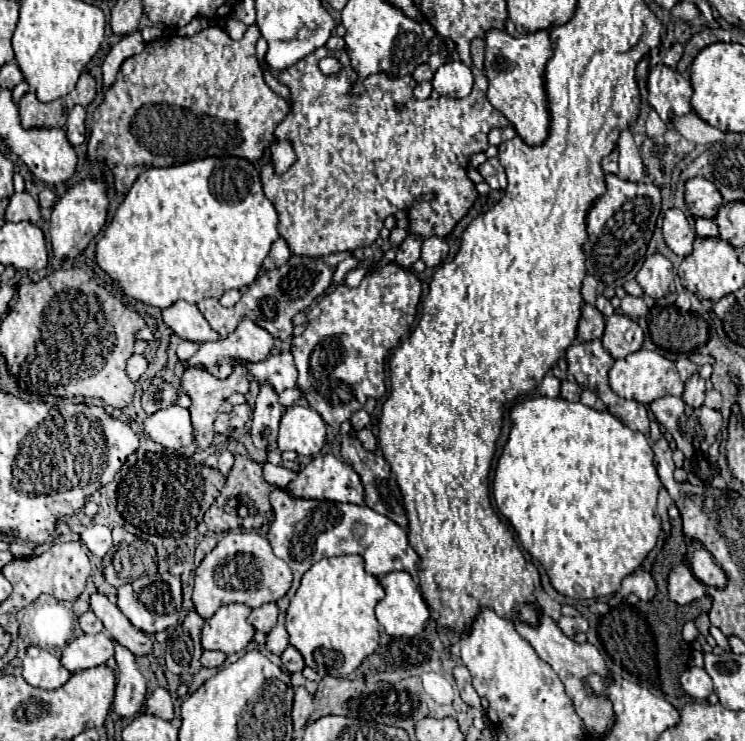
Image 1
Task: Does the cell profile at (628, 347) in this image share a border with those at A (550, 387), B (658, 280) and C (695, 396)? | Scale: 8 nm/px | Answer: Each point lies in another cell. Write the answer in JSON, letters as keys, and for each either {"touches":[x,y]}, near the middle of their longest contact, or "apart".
{"A":"apart","B":"apart","C":"apart"}

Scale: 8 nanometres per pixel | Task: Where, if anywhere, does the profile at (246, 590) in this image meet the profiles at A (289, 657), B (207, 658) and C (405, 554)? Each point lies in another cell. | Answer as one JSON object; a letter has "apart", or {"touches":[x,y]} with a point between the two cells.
{"A":"apart","B":"apart","C":{"touches":[282,560]}}

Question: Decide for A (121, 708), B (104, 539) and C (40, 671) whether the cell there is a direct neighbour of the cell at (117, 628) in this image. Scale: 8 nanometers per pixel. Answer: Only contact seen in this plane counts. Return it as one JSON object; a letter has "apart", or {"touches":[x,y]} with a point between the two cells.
{"A":{"touches":[126,648]},"B":"apart","C":"apart"}

